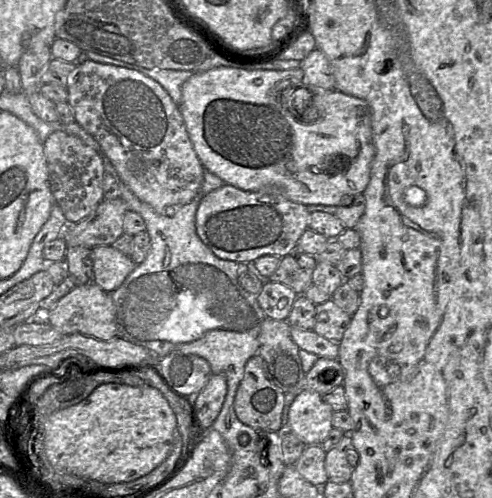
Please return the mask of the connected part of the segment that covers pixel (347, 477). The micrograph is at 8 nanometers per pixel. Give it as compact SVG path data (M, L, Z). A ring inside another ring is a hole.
M345 434L342 439L326 453L325 469L329 477L328 480L336 482L350 481L358 461L359 453L354 448L350 435Z

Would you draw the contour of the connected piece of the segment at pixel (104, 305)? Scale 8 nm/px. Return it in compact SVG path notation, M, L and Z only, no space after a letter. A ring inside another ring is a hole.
M94 283L77 285L45 314L45 320L62 335L79 333L103 341L118 337L111 293L106 293Z

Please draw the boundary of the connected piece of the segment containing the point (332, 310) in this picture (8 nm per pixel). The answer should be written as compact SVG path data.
M332 299L316 305L315 308L313 331L328 340L339 343L352 316L341 309Z

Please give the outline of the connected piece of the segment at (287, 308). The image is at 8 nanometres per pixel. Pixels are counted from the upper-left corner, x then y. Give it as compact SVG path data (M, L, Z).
M265 280L256 298L266 317L274 320L287 320L297 297L298 294L290 287Z

